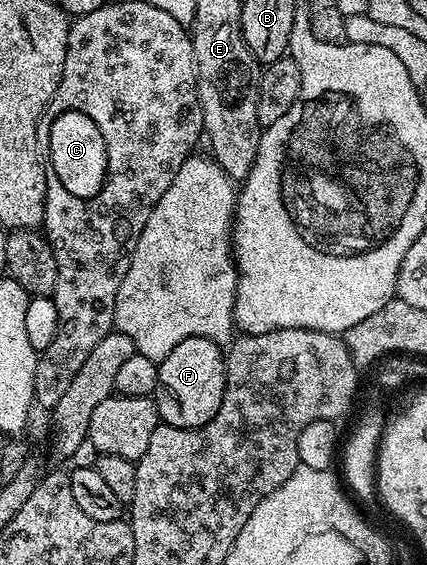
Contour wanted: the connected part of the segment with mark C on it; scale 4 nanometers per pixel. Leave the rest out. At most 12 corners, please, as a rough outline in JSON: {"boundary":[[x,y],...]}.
{"boundary":[[63,109],[45,135],[48,170],[72,196],[98,194],[100,128]]}

